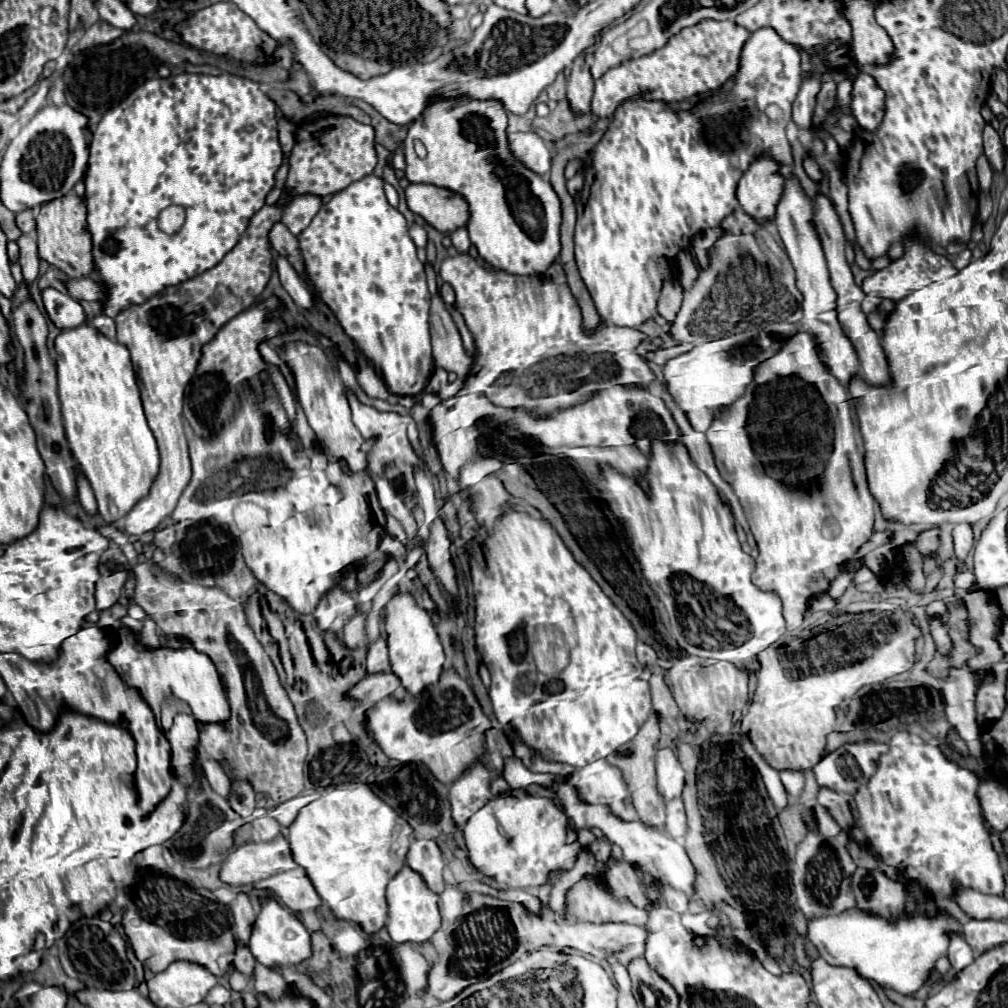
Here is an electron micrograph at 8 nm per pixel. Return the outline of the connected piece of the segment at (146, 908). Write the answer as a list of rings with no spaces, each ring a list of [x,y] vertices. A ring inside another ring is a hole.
[[[138,868],[134,882],[128,886],[128,902],[122,918],[124,932],[134,948],[136,958],[154,974],[166,970],[176,960],[188,960],[206,966],[214,976],[224,976],[218,958],[232,962],[236,940],[232,934],[232,916],[210,890],[198,888],[174,876],[162,876],[152,868]]]

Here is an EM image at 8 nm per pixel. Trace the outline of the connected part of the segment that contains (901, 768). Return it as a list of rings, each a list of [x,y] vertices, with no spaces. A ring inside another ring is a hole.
[[[910,732],[894,734],[888,754],[880,756],[878,760],[876,774],[864,786],[860,786],[858,794],[854,796],[860,812],[860,824],[868,836],[868,850],[884,864],[896,866],[906,878],[920,882],[934,898],[952,900],[956,886],[1002,896],[1004,872],[984,826],[982,810],[976,798],[978,782],[980,780],[972,770],[948,762],[938,746],[930,746],[920,736]]]

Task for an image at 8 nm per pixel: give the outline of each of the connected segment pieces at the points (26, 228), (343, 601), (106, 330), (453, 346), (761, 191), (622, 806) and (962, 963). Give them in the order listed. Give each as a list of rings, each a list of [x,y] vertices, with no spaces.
[[[26,210],[26,212],[18,212],[16,214],[16,226],[22,230],[22,232],[34,232],[36,228],[36,222],[34,222],[34,218],[32,218],[32,214],[30,214],[30,210]]]
[[[334,586],[322,596],[316,608],[320,630],[342,630],[342,626],[356,614],[356,600],[340,586]]]
[[[98,314],[94,320],[92,320],[92,326],[96,326],[104,336],[108,336],[110,340],[116,340],[116,326],[114,326],[114,320],[106,314]]]
[[[432,296],[430,306],[430,334],[432,334],[432,358],[438,368],[456,372],[458,378],[466,378],[472,368],[472,358],[462,346],[460,332],[444,306],[442,298]]]
[[[760,156],[738,180],[736,198],[742,210],[762,226],[772,224],[776,204],[784,190],[784,178],[778,170],[780,166],[772,158]]]
[[[596,760],[584,768],[576,768],[566,782],[578,790],[582,802],[604,804],[622,820],[636,818],[636,810],[620,770],[610,766],[606,760]]]
[[[952,934],[950,948],[948,948],[948,960],[954,970],[962,970],[974,962],[974,950],[966,944],[966,940],[960,934]]]

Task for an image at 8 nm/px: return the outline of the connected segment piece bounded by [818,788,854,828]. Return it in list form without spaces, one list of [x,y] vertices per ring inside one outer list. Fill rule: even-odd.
[[[820,788],[818,792],[818,802],[828,808],[828,812],[832,814],[832,818],[840,824],[840,828],[852,828],[854,820],[852,814],[848,810],[848,800],[846,796],[830,790],[830,788]]]

